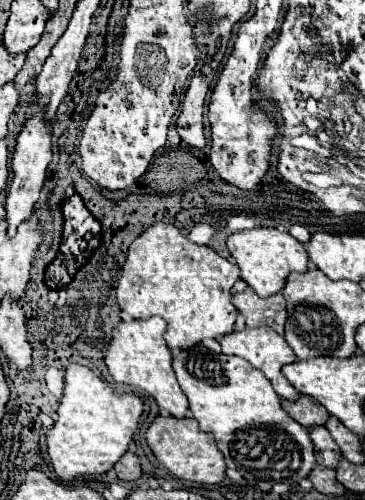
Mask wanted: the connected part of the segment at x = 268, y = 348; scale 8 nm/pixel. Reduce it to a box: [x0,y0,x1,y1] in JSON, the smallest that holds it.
[219,327,299,399]

